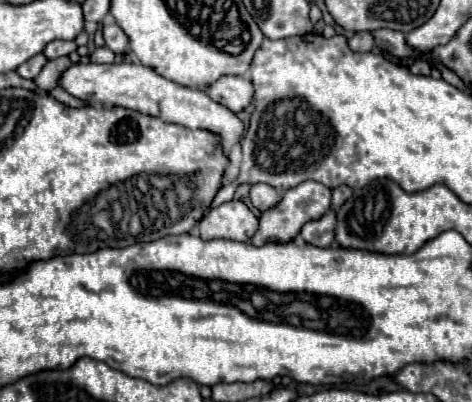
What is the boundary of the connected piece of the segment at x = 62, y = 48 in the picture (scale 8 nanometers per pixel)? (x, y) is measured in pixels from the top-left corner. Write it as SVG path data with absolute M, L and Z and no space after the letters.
M54 40L44 48L44 56L48 60L60 58L60 56L70 56L72 52L76 52L76 42L68 42L68 40Z

